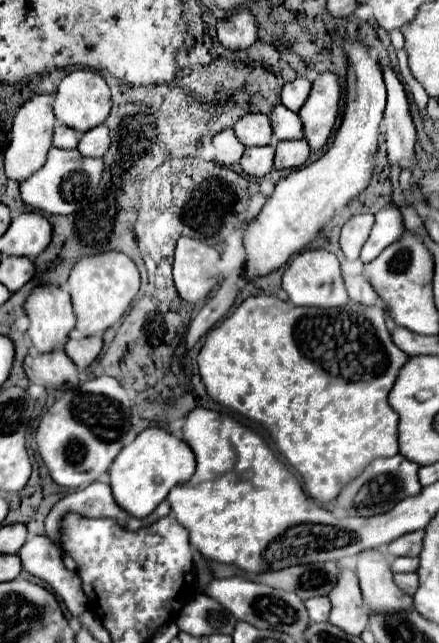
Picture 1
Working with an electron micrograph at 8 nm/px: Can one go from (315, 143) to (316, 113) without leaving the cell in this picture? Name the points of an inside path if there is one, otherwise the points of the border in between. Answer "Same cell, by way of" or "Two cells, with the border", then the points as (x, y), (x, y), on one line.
Same cell, by way of (309, 128)

